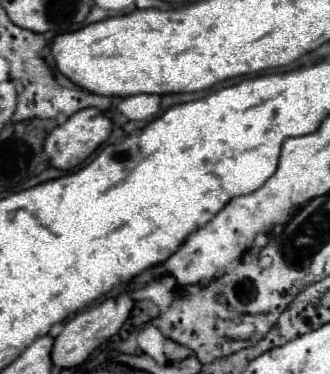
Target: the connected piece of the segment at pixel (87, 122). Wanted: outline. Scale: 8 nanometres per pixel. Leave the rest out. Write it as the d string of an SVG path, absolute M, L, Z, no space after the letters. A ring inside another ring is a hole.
M89 107L89 109L77 111L75 115L71 115L67 119L67 123L55 127L49 133L49 137L45 139L45 153L51 161L51 165L57 167L57 169L63 169L63 171L69 171L69 169L77 167L87 157L91 157L91 153L95 153L97 147L111 135L111 127L113 127L111 119L105 113L101 113L99 109Z

